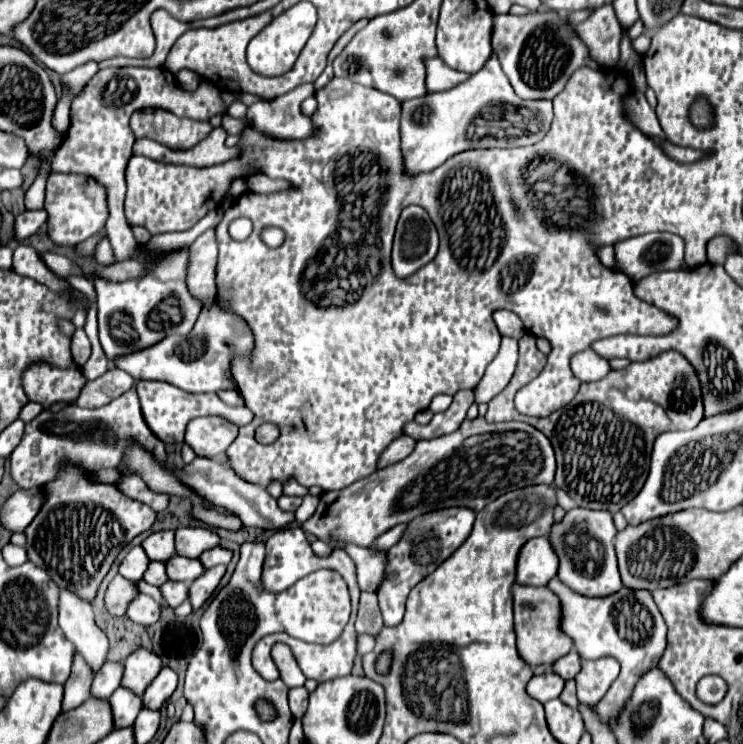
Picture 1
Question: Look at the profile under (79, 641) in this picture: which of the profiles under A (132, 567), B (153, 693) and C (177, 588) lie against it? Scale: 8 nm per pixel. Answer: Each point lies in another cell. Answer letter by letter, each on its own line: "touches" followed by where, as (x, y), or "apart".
A: apart
B: apart
C: apart

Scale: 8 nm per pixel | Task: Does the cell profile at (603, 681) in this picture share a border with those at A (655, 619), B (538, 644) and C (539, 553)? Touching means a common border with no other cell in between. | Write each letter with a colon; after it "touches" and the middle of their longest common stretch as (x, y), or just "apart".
A: touches (616, 676)
B: apart
C: apart

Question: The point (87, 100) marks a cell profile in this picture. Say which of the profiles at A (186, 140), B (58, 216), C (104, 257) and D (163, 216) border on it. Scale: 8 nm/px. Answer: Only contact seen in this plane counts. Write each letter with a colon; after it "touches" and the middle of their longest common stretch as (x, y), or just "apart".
A: touches (162, 109)
B: touches (94, 179)
C: touches (111, 247)
D: touches (125, 192)

